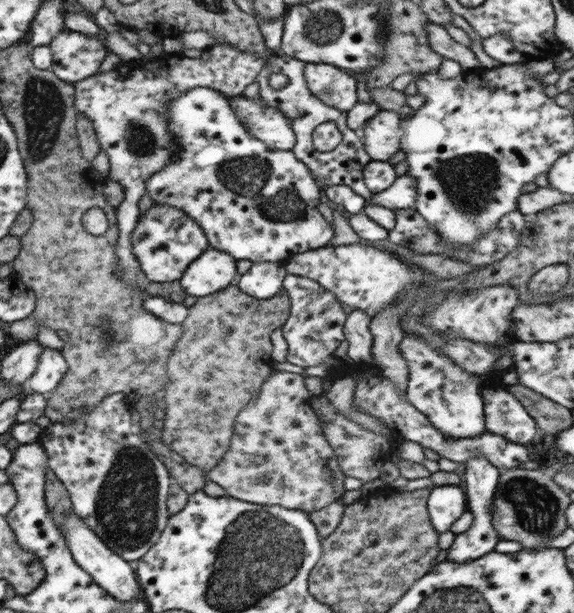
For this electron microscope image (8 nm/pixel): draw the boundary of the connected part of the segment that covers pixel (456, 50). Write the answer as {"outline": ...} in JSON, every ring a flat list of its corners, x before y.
{"outline":[[426,22,426,33,429,35,431,48,443,58,459,62,464,70,479,67,479,59,468,46,460,45,445,27,433,22]]}

